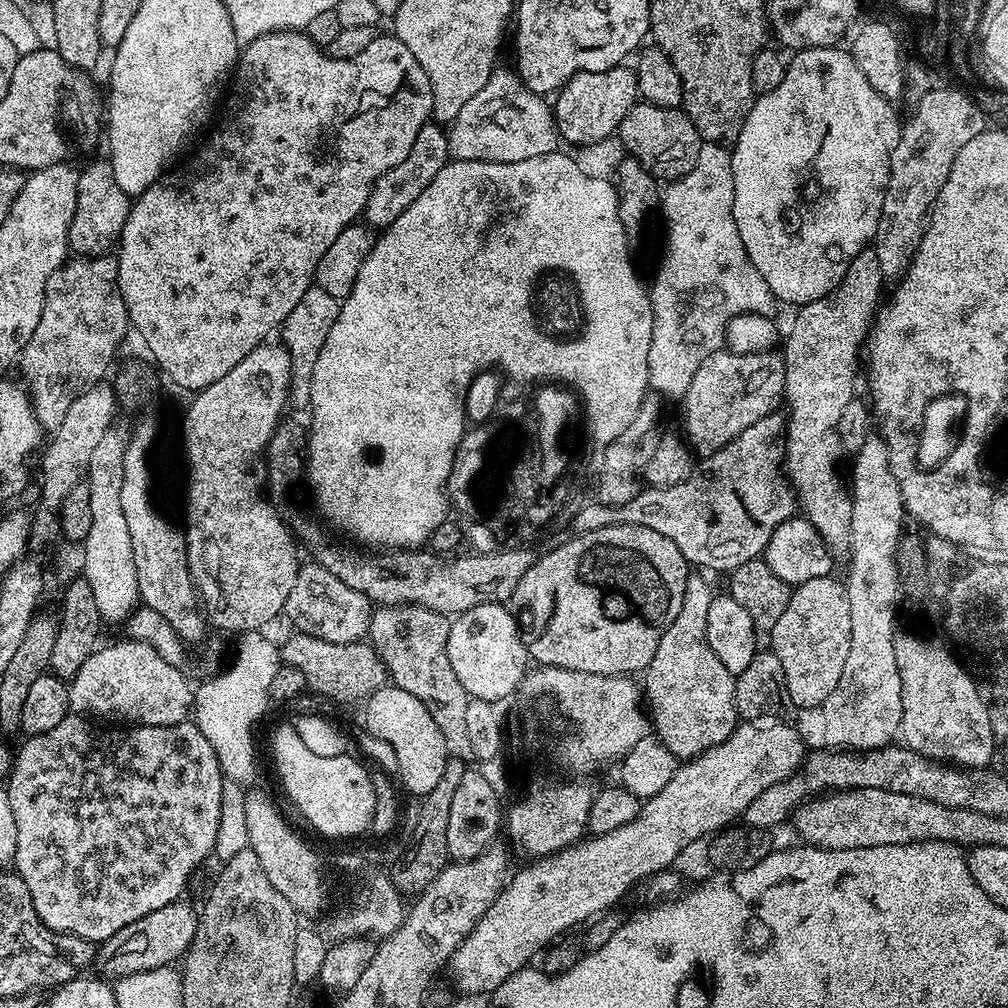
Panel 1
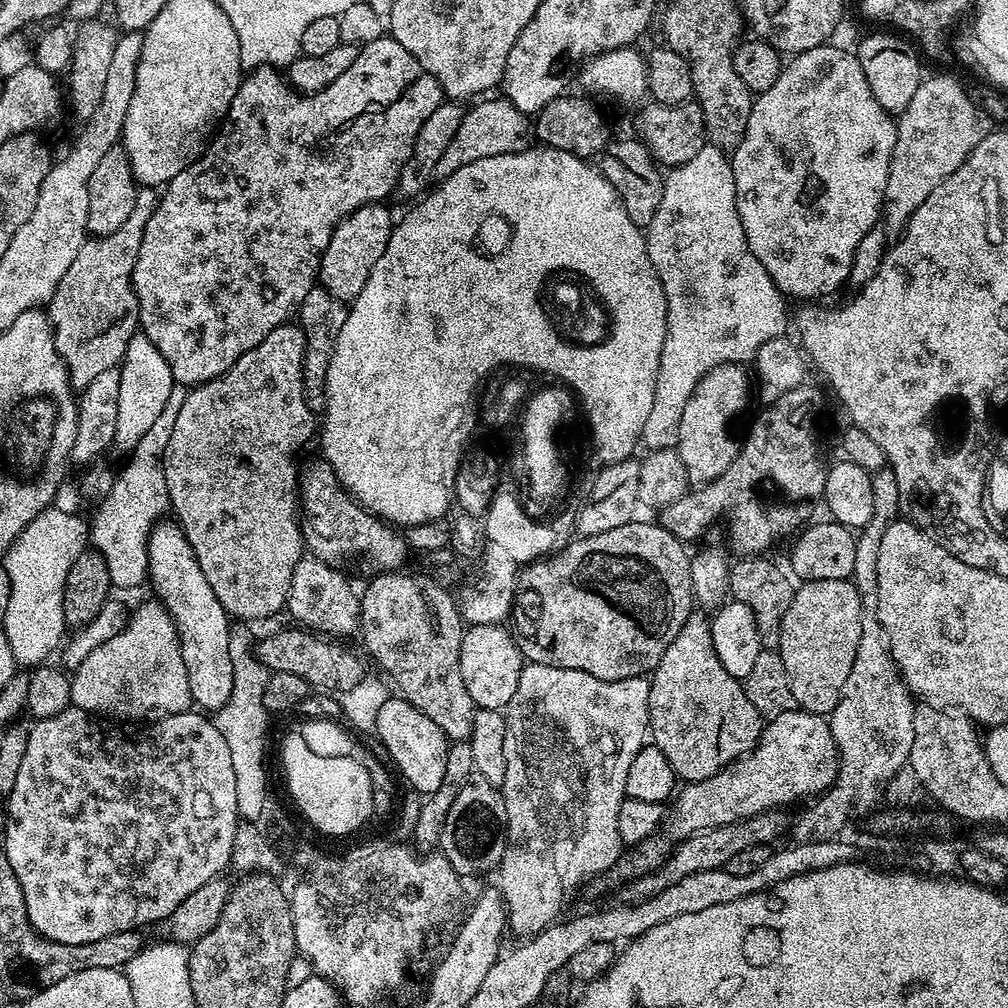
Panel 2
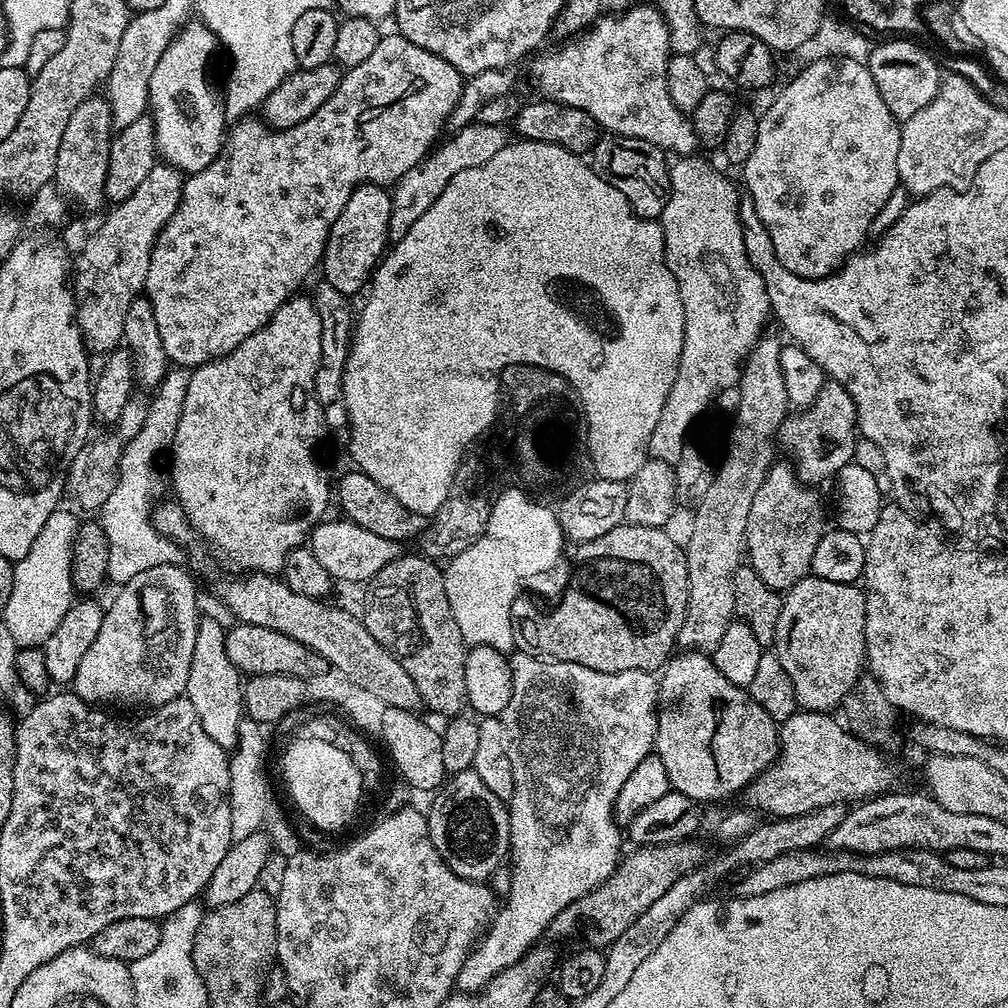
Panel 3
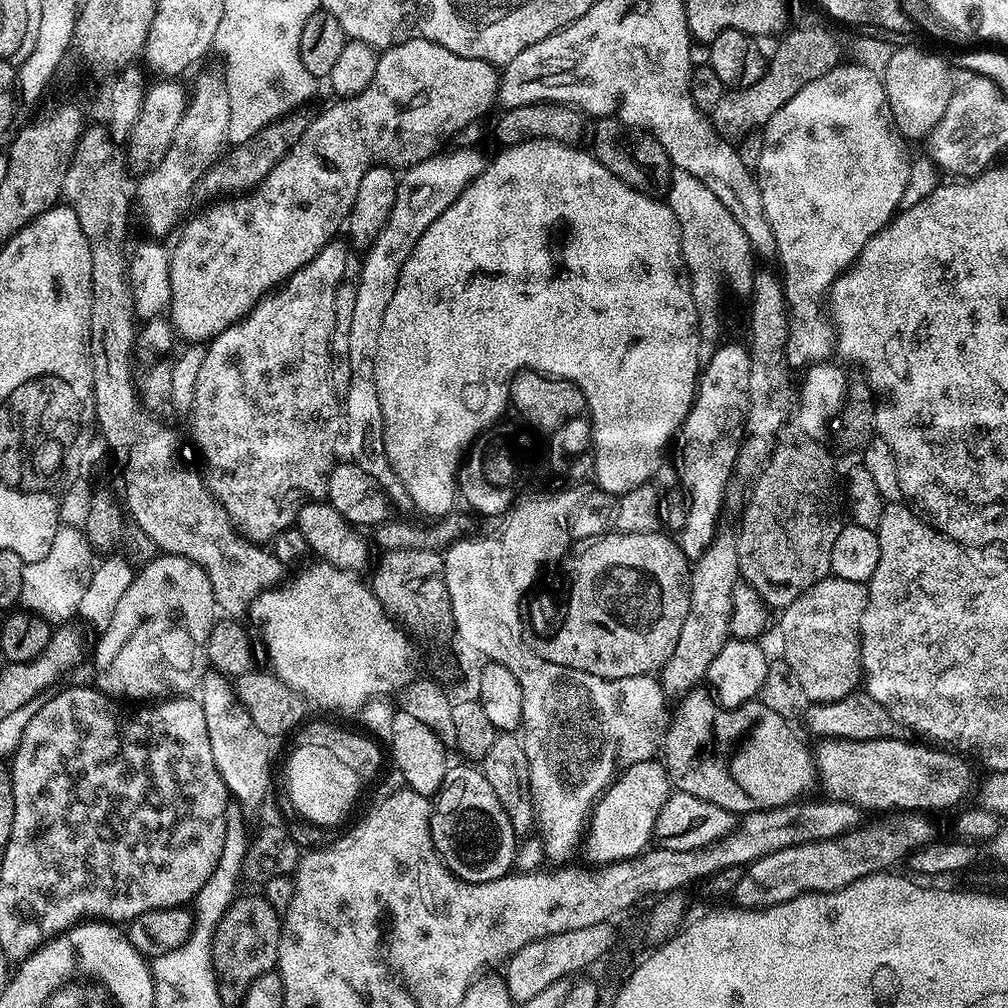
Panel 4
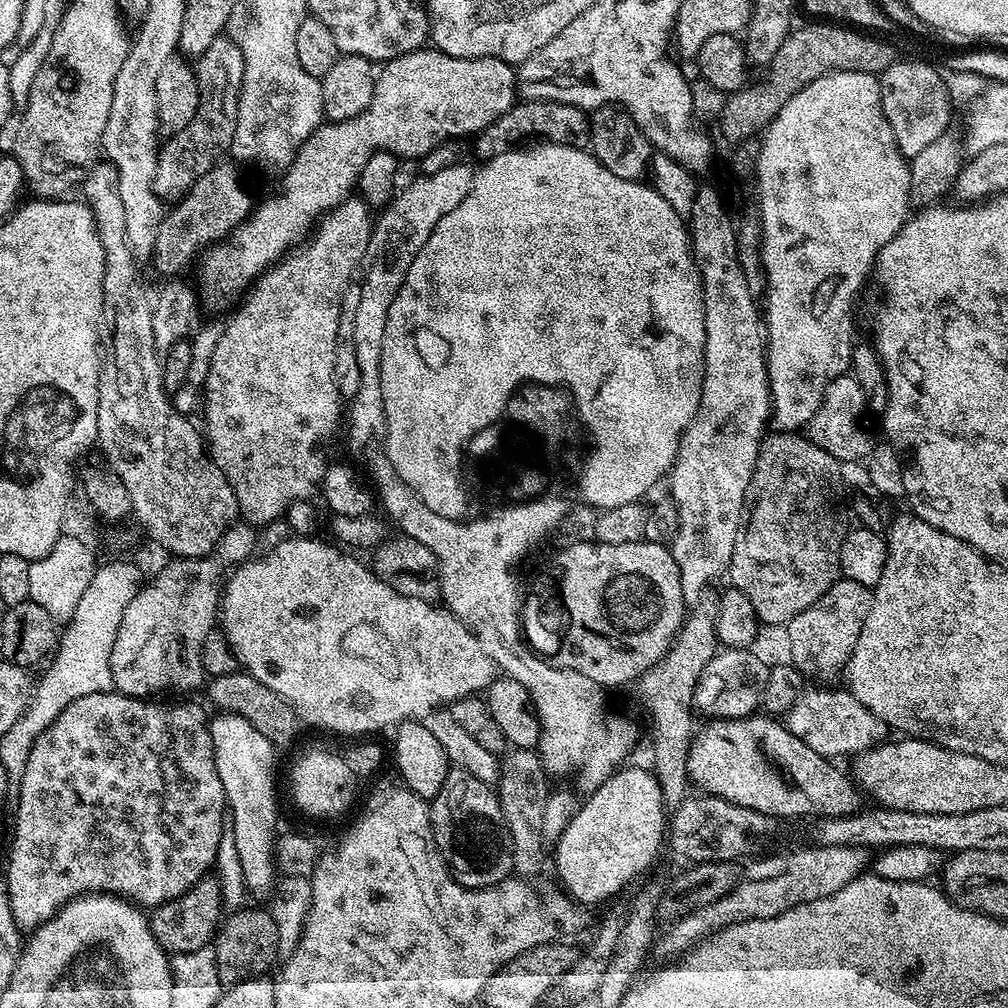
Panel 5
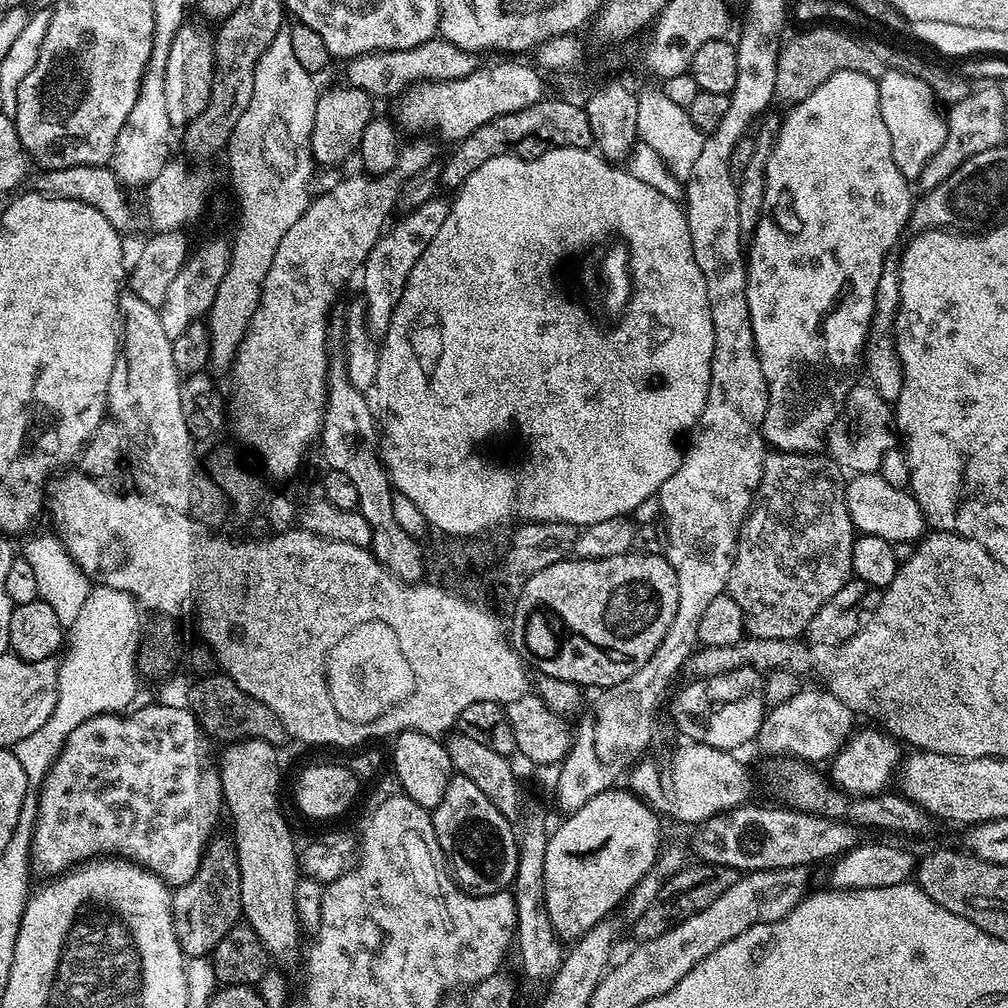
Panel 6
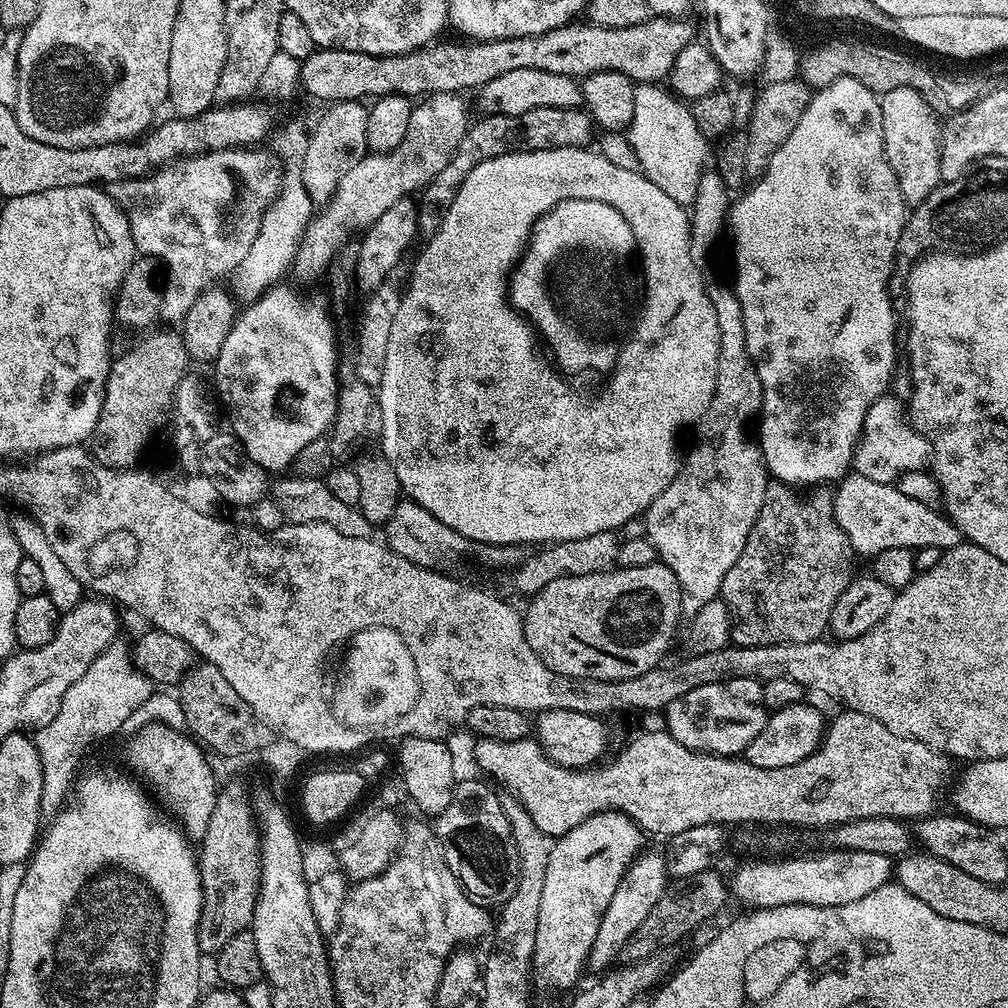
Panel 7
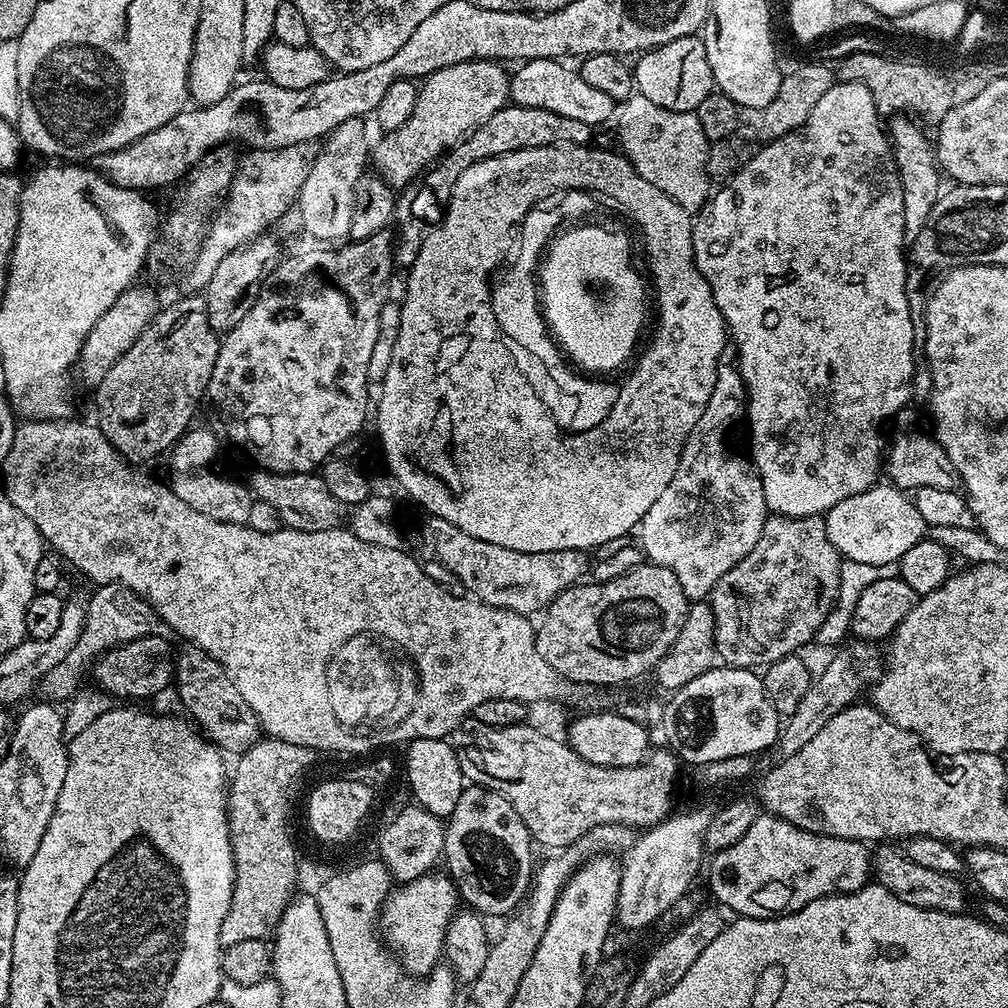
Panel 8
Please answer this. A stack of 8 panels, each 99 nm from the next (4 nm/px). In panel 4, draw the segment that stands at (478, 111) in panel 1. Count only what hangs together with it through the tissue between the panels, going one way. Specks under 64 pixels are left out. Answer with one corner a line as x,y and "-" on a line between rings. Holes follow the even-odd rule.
453,147
452,152
441,150
436,155
412,165
399,177
396,185
394,206
390,210
388,223
376,240
364,253
364,265
360,268
360,280
355,281
356,301
354,314
350,318
350,386
342,397
342,439
338,444
341,461
366,470
372,483
386,493
397,509
413,507
406,486
394,474
388,464
384,450
384,414
382,392
378,387
378,351
380,349
380,330
386,306
396,289
398,274
406,266
406,258
414,250
418,238
439,216
462,194
462,190
474,178
481,176
488,168
489,157
480,153
479,147

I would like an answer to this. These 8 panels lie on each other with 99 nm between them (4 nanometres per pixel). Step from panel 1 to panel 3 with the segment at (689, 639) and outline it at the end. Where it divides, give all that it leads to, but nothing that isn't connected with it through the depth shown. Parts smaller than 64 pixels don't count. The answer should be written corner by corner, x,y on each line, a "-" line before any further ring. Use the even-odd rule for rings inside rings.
684,650
665,663
656,689
656,746
654,754
666,766
669,785
691,800
724,800
735,792
743,793
752,781
765,772
780,755
778,724
750,693
739,688
718,670
711,655

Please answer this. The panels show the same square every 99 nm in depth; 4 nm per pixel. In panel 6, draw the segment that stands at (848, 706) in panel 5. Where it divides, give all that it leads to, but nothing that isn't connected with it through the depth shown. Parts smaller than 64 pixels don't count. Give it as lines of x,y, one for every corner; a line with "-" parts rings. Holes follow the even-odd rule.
805,687
794,694
790,702
768,708
754,741
755,747
776,756
774,758
792,757
801,762
827,761
835,756
853,735
854,713
833,692
820,688

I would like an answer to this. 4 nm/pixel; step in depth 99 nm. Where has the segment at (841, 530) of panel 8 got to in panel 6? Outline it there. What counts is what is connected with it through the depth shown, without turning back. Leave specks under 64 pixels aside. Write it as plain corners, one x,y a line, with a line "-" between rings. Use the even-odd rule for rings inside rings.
856,474
847,481
844,493
852,526
857,533
891,540
896,546
907,540
919,541
925,535
926,521
911,491
890,486
890,482
878,474

